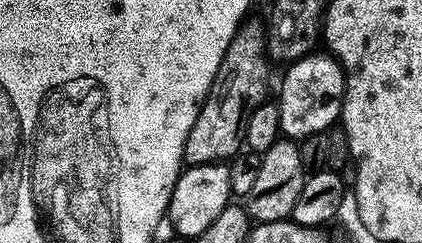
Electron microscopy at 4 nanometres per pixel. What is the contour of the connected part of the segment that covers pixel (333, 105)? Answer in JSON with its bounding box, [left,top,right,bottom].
[278,53,344,141]

